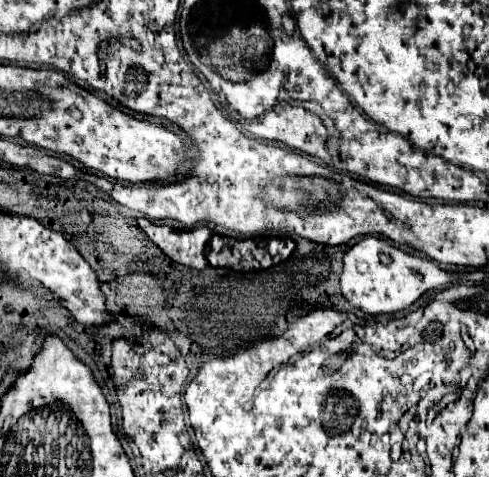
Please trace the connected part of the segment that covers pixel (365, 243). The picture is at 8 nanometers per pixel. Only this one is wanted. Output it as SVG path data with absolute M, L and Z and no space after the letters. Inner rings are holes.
M368 236L356 242L344 254L340 292L356 310L362 310L364 314L370 316L378 316L378 314L400 312L410 304L414 304L424 292L454 284L454 280L458 280L458 274L438 268L436 262L406 254L382 238Z

